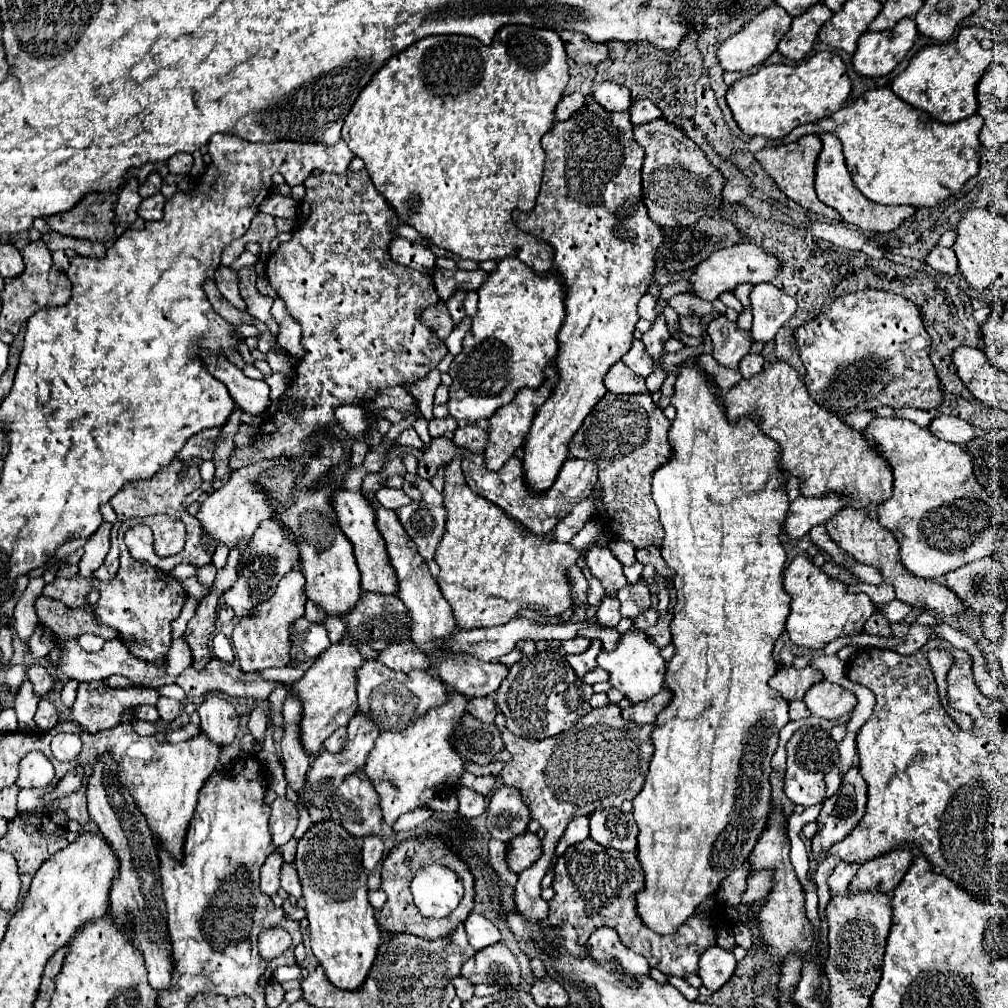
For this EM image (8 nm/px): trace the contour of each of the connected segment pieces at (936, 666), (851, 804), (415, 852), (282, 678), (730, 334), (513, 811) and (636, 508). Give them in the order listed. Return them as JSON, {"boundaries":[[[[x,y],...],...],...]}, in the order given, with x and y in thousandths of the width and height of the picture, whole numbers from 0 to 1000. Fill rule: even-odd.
{"boundaries":[[[[923,645],[921,655],[925,665],[940,665],[944,661],[944,651],[938,645]]],[[[845,762],[835,772],[835,780],[831,782],[831,786],[827,790],[819,792],[817,798],[815,798],[815,804],[813,804],[812,813],[810,813],[812,825],[806,831],[806,849],[808,849],[808,853],[813,853],[815,849],[819,849],[823,839],[837,833],[843,827],[843,823],[847,823],[847,819],[851,819],[851,815],[855,813],[855,808],[857,808],[857,800],[859,800],[859,776],[853,770],[851,762]]],[[[405,831],[401,835],[397,835],[387,847],[385,851],[381,853],[379,857],[379,883],[383,885],[385,893],[381,897],[381,901],[375,905],[375,919],[379,923],[385,923],[385,925],[407,925],[407,927],[413,927],[417,931],[423,931],[423,933],[433,933],[433,931],[440,931],[444,927],[448,927],[452,923],[454,917],[458,917],[462,913],[462,909],[466,907],[468,903],[468,895],[470,895],[470,871],[468,867],[464,865],[464,861],[452,851],[452,847],[448,847],[448,843],[444,839],[440,839],[437,835],[437,831]],[[427,857],[437,857],[437,859],[442,859],[446,863],[450,863],[458,877],[460,877],[460,891],[458,895],[454,897],[454,901],[444,907],[442,911],[438,913],[429,913],[429,911],[423,911],[415,905],[415,901],[411,899],[409,895],[409,887],[407,887],[407,875],[409,871],[413,869],[413,865],[421,859],[427,859]]],[[[307,655],[298,661],[289,662],[282,661],[278,663],[265,663],[257,667],[257,670],[263,675],[279,677],[281,679],[289,680],[296,676],[303,669],[304,665],[313,657],[312,655]]],[[[718,312],[702,321],[702,331],[708,341],[708,355],[722,365],[732,365],[732,359],[744,349],[748,341],[746,331],[734,327],[732,321],[724,319]]],[[[498,778],[494,784],[490,784],[482,806],[482,819],[488,831],[504,837],[506,831],[522,823],[526,815],[526,804],[518,794],[518,786],[510,780]]],[[[601,389],[565,438],[565,454],[591,458],[593,462],[593,504],[589,512],[601,518],[601,524],[609,520],[609,536],[627,538],[631,544],[657,542],[659,530],[651,500],[645,492],[645,474],[647,468],[665,454],[663,425],[665,419],[645,391],[619,395]]]]}

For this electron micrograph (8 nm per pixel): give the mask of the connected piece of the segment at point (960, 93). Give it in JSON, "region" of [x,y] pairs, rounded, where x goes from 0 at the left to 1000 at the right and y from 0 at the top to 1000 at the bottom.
{"region":[[[954,28],[950,38],[938,44],[917,46],[903,60],[901,67],[891,73],[885,81],[885,89],[891,97],[903,105],[921,111],[931,121],[944,123],[968,113],[968,85],[974,77],[974,71],[984,62],[984,32],[978,28]]]}

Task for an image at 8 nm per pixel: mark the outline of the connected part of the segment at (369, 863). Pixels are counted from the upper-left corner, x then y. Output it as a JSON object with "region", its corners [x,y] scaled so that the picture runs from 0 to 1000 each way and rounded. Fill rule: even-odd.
{"region":[[[363,829],[361,837],[359,837],[359,857],[363,863],[373,863],[373,859],[377,857],[381,847],[381,835],[377,833],[377,829]]]}

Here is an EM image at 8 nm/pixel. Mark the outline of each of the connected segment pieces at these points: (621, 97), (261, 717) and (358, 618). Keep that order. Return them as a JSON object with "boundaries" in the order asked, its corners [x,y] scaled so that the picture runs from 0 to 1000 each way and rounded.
{"boundaries":[[[[599,81],[599,83],[589,85],[587,97],[605,111],[621,111],[627,105],[625,89],[621,85],[613,85],[609,81]]],[[[254,698],[254,702],[252,702],[250,708],[248,708],[246,722],[248,722],[248,726],[250,726],[250,730],[252,730],[254,734],[262,734],[262,724],[264,724],[264,720],[266,720],[266,708],[264,708],[264,704],[262,704],[258,698]]],[[[359,589],[355,601],[341,613],[343,623],[349,627],[349,631],[357,639],[365,639],[371,645],[381,645],[385,639],[405,635],[407,623],[409,623],[409,611],[401,597],[395,593],[395,589]]]]}

